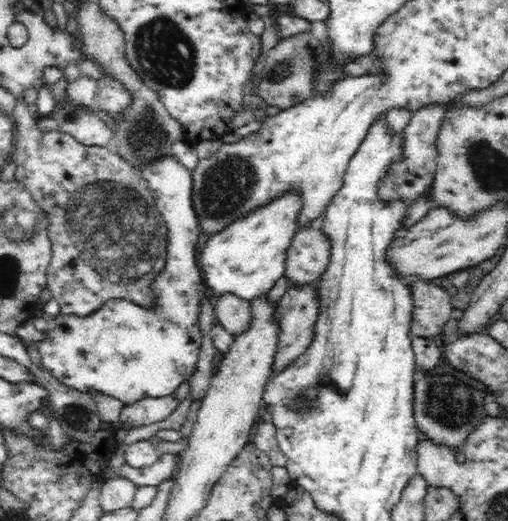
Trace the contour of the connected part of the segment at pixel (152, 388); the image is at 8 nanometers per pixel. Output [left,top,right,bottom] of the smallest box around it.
[38,155,204,405]

